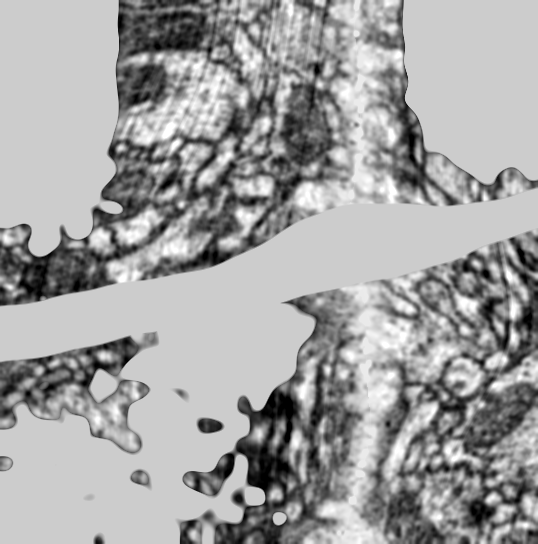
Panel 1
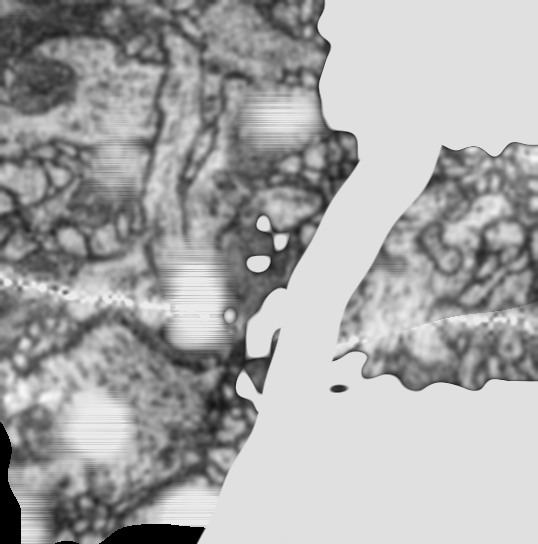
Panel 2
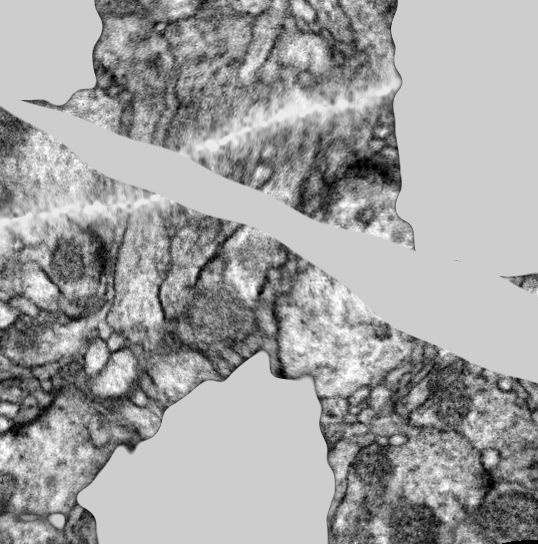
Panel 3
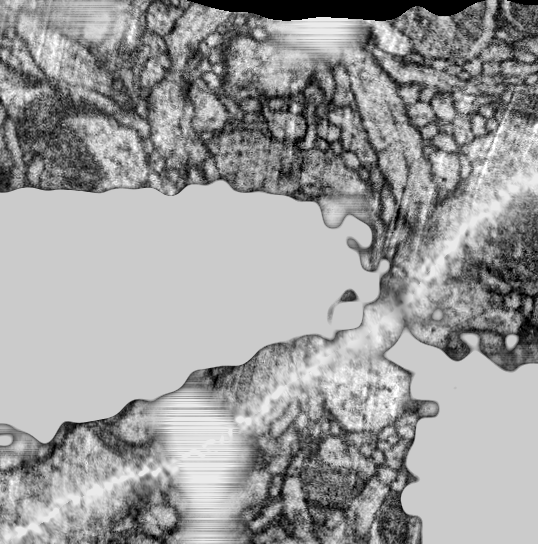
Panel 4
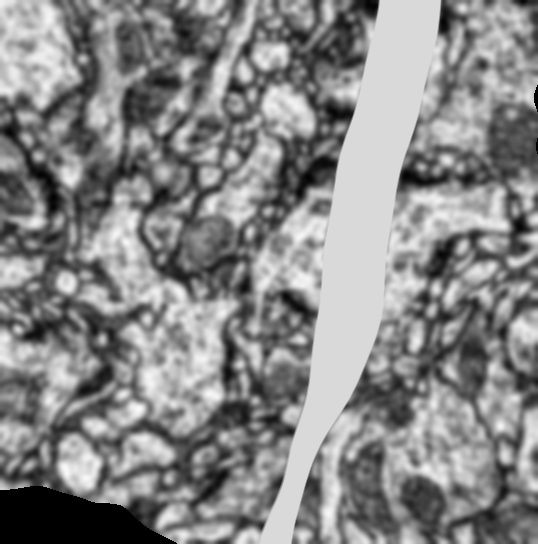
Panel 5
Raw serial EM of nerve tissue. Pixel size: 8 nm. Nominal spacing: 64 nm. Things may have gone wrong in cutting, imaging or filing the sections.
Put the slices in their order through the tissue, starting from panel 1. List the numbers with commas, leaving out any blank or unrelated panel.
1, 2, 4, 3, 5

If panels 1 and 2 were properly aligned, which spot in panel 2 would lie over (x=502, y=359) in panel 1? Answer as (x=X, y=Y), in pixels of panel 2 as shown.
(x=482, y=281)

